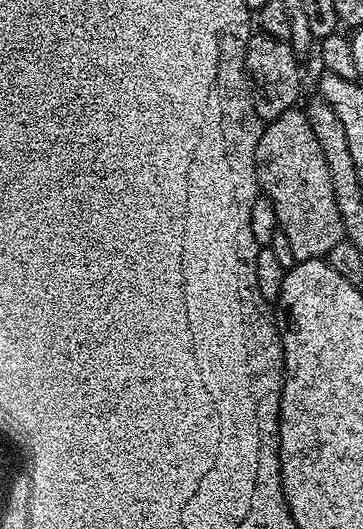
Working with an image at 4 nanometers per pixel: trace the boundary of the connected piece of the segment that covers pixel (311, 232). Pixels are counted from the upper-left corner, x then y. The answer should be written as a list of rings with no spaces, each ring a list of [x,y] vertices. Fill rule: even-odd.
[[[302,108],[287,109],[277,115],[277,119],[264,124],[255,152],[255,174],[262,196],[269,198],[273,203],[273,211],[277,211],[279,233],[287,240],[287,249],[295,256],[296,262],[326,258],[327,253],[333,251],[339,241],[344,240],[341,213],[337,211],[337,201],[333,199],[333,185],[329,183],[329,167],[325,163],[325,155],[321,155],[317,135],[313,135],[313,127],[309,127],[309,119]]]

